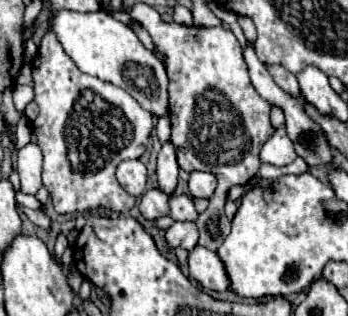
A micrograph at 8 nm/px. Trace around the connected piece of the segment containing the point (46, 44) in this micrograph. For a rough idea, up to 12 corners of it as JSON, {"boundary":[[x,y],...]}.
{"boundary":[[51,30],[33,60],[43,184],[59,214],[135,198],[115,168],[153,130]]}

